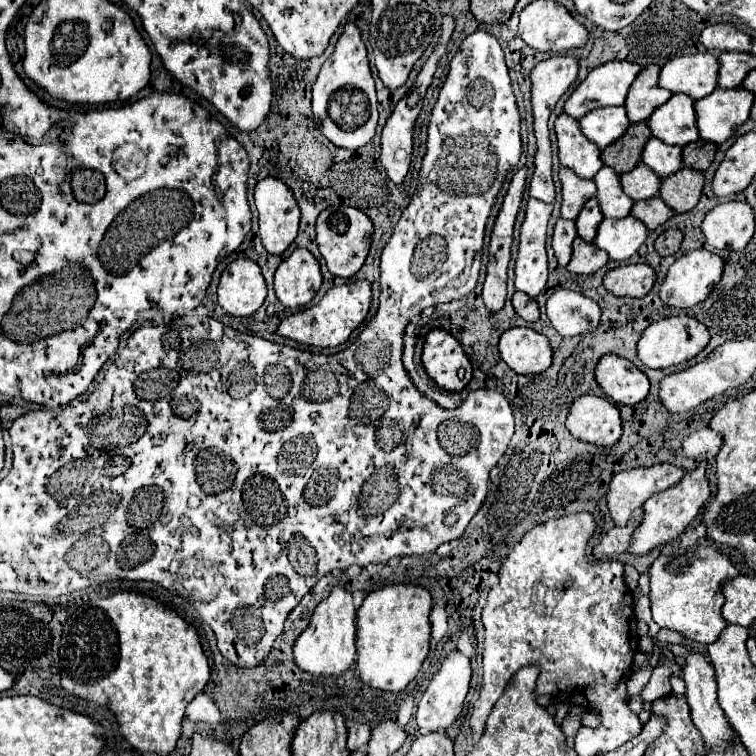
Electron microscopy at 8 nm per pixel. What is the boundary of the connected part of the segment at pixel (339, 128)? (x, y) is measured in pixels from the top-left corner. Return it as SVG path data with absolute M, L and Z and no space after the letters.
M346 24L342 36L336 42L334 54L324 62L318 80L312 88L312 112L320 132L338 148L358 150L366 146L378 124L374 78L368 66L368 54L360 40L360 32L354 24Z

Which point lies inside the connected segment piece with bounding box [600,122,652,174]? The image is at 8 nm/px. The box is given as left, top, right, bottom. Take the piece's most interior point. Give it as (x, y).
(622, 155)

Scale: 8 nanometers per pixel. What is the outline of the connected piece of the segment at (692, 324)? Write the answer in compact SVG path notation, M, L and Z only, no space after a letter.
M686 314L682 316L670 316L664 320L658 320L654 324L650 324L640 342L638 342L638 358L648 366L648 368L668 368L668 366L678 366L682 362L688 362L690 358L694 358L698 352L702 352L708 344L710 336L708 330L702 322L698 322L696 318L690 318Z

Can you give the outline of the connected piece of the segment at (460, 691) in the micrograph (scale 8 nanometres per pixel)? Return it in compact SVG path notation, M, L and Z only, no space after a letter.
M452 650L438 674L430 680L422 700L418 702L418 710L416 710L416 724L422 732L444 732L460 714L462 714L462 708L464 708L464 700L466 700L466 694L468 694L468 684L470 684L470 678L472 678L472 668L470 668L470 658L464 656L462 652L458 650Z

